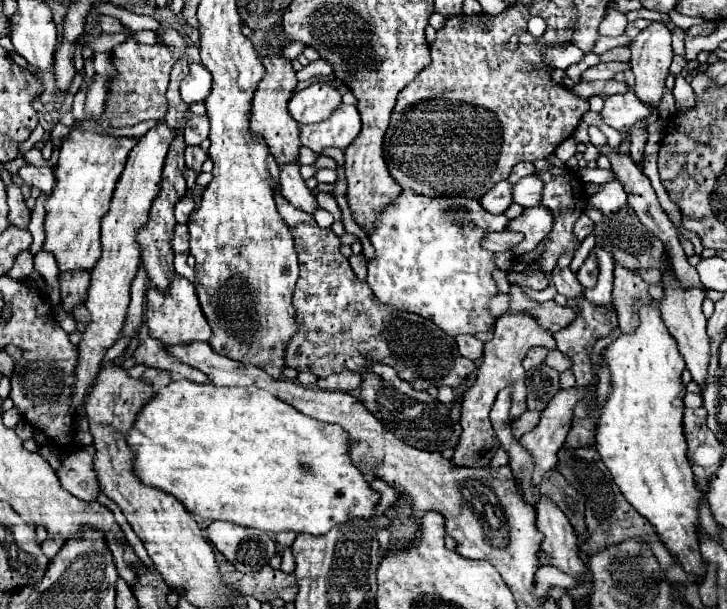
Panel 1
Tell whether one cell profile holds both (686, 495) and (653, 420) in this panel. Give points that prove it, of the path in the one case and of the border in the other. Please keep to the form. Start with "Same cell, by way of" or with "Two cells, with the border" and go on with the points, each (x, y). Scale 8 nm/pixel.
Same cell, by way of (684, 497)

